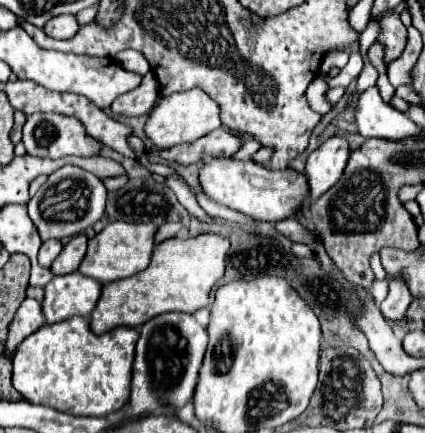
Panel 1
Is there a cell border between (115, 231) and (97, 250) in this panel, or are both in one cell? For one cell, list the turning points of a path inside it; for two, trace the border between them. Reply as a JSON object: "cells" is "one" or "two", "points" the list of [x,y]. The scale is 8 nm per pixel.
{"cells":"one","points":[[109,243]]}

